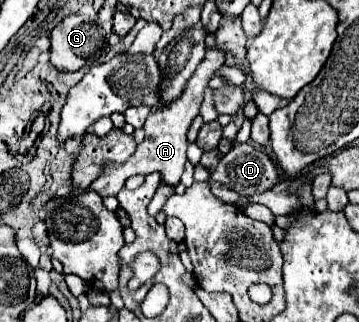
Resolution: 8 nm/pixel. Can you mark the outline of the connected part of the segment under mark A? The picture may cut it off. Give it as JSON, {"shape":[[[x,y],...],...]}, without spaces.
{"shape":[[[210,47],[206,51],[206,57],[202,59],[202,63],[198,65],[194,75],[186,83],[186,89],[182,91],[182,97],[178,97],[178,101],[170,101],[170,105],[164,105],[162,109],[154,109],[148,115],[146,125],[144,125],[146,139],[142,143],[138,143],[134,155],[126,163],[106,169],[98,179],[94,179],[94,183],[90,183],[88,191],[96,191],[102,197],[116,195],[124,187],[124,181],[128,177],[132,177],[132,175],[150,175],[150,173],[160,173],[160,181],[170,185],[170,187],[178,185],[180,175],[184,171],[184,163],[186,163],[186,147],[188,147],[186,133],[188,133],[188,127],[190,127],[192,119],[198,115],[200,103],[204,99],[204,89],[208,87],[210,79],[216,75],[216,71],[224,65],[224,61],[226,61],[226,53],[220,51],[218,47]]]}

